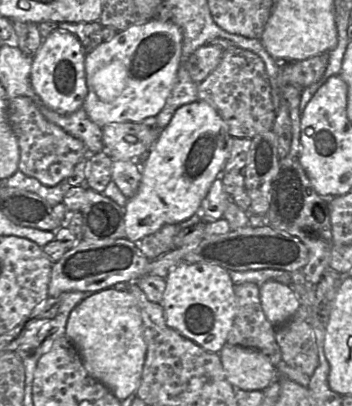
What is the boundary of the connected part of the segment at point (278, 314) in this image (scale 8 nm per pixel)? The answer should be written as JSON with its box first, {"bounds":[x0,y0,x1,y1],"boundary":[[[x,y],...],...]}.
{"bounds":[259,281,300,327],"boundary":[[[266,281],[259,287],[260,302],[267,320],[275,327],[290,321],[300,306],[290,286]]]}

